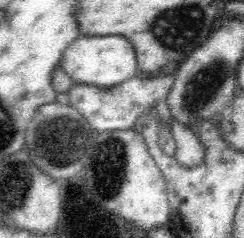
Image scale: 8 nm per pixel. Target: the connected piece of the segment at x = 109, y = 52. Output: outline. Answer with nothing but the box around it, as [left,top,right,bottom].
[59,35,140,88]

